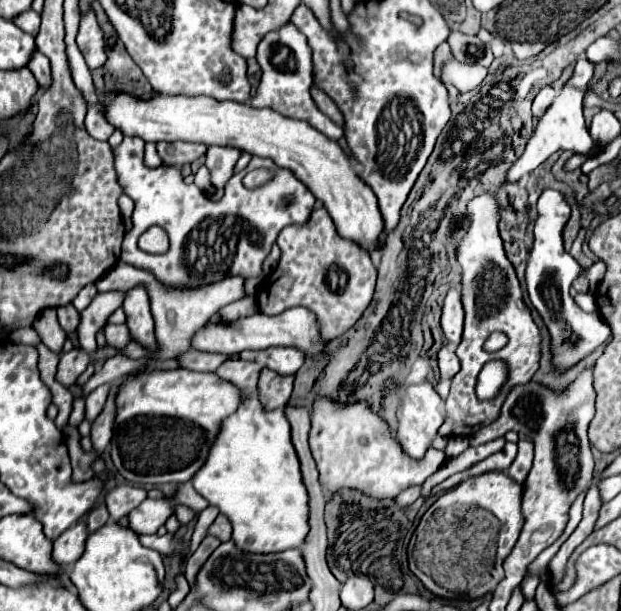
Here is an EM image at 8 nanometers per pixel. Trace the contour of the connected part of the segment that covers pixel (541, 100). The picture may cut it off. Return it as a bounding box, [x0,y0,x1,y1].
[533,87,555,117]

